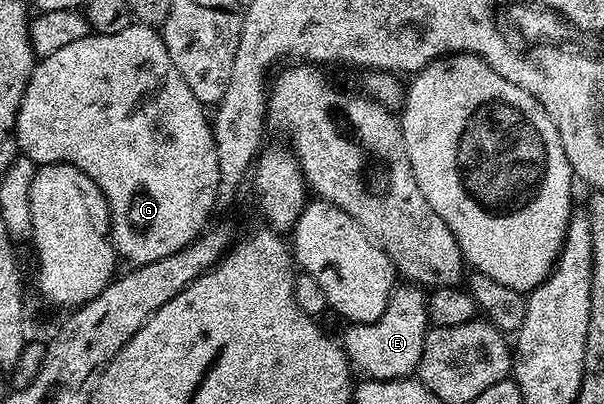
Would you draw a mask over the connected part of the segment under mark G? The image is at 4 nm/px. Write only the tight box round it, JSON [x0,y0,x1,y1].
[16,22,220,266]

